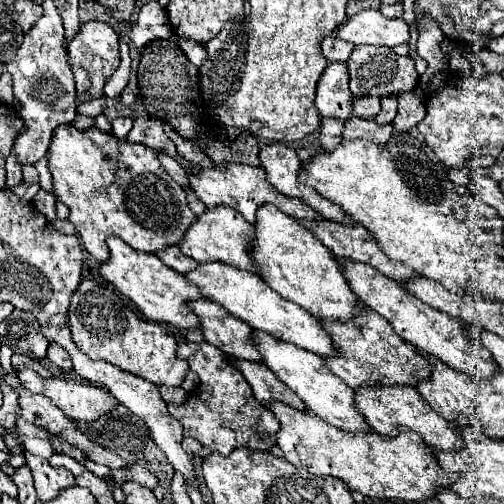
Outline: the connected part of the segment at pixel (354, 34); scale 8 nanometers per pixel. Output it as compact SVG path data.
M362 10L338 28L338 36L356 46L374 44L394 48L410 40L410 26L402 18L384 18L380 10Z

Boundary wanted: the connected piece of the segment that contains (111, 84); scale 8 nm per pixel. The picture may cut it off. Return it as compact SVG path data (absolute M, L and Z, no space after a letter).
M120 32L120 68L116 70L116 74L112 74L112 78L108 78L106 86L104 86L104 94L108 98L120 98L122 90L128 84L128 76L130 76L130 52L128 52L128 44Z

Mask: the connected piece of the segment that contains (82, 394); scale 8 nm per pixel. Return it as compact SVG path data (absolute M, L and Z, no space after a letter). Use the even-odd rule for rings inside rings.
M16 368L14 372L18 376L18 382L26 390L30 390L32 394L48 396L74 422L92 422L94 418L98 418L100 414L104 414L104 412L108 412L116 406L116 398L110 392L106 392L104 388L98 388L98 386L92 386L92 384L80 384L80 382L74 382L74 380L62 380L62 378L42 378L32 368ZM86 416L94 416L94 418L86 418Z

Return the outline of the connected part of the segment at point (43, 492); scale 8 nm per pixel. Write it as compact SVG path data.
M30 452L24 453L26 464L34 474L34 488L40 500L52 500L62 488L74 486L74 476L66 468L52 468L48 460L34 456Z

